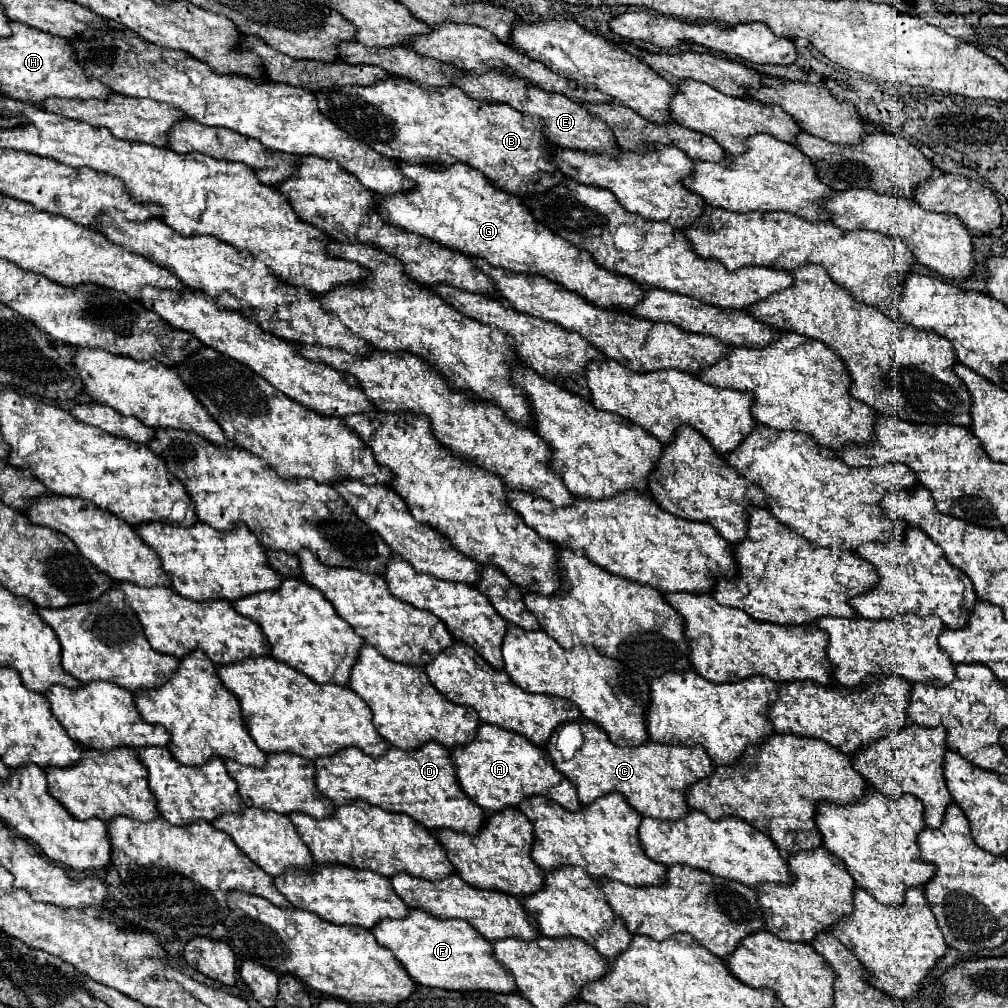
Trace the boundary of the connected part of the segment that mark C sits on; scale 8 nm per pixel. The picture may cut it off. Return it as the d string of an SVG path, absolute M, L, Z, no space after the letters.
M579 720L583 732L583 748L569 760L565 760L555 748L557 734L551 736L547 750L555 762L555 768L565 774L573 786L577 788L577 796L581 804L591 804L599 796L619 792L625 800L643 816L657 820L677 820L689 814L689 806L685 800L685 792L691 784L711 776L713 762L701 746L671 746L671 744L655 744L647 742L637 748L617 748L607 732L589 720Z

